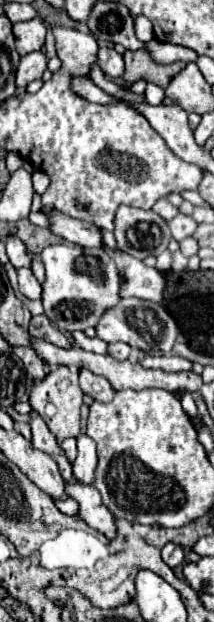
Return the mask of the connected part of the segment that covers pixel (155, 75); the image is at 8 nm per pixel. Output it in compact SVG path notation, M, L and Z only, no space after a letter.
M140 49L140 51L126 51L124 53L124 63L126 63L126 71L122 75L122 79L126 83L134 83L138 79L144 79L148 83L154 83L158 87L168 87L170 79L174 75L178 75L186 63L178 61L178 63L172 63L172 65L158 65L150 59L150 55Z

